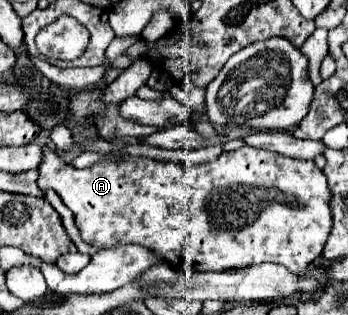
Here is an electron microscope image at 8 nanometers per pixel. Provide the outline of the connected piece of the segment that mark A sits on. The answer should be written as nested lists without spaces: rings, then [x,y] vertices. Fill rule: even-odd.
[[[244,145],[238,151],[222,153],[216,161],[202,165],[118,155],[86,169],[76,169],[64,163],[56,151],[48,147],[42,147],[42,151],[44,161],[38,167],[38,185],[44,191],[54,189],[74,213],[82,239],[102,249],[134,243],[152,249],[172,267],[184,265],[196,271],[242,269],[268,261],[284,265],[292,273],[306,273],[308,265],[320,257],[332,229],[332,215],[326,203],[330,199],[330,189],[326,175],[314,165],[314,161],[290,159],[280,153],[268,153],[266,149]]]

